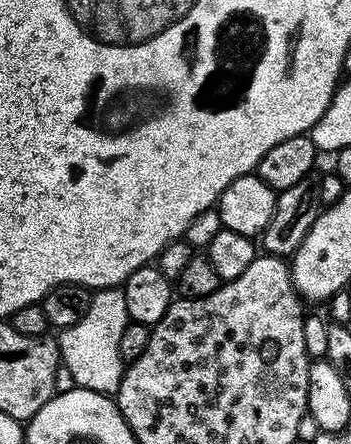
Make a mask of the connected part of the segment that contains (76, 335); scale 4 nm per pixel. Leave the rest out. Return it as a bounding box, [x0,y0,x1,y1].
[57,288,130,396]

